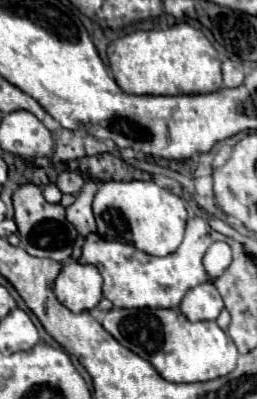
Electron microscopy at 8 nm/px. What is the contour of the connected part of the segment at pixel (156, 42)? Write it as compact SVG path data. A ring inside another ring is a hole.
M177 22L167 30L137 30L113 40L107 48L109 66L115 74L115 82L123 92L131 94L195 94L215 92L223 86L221 60L213 44L199 28L187 22Z

